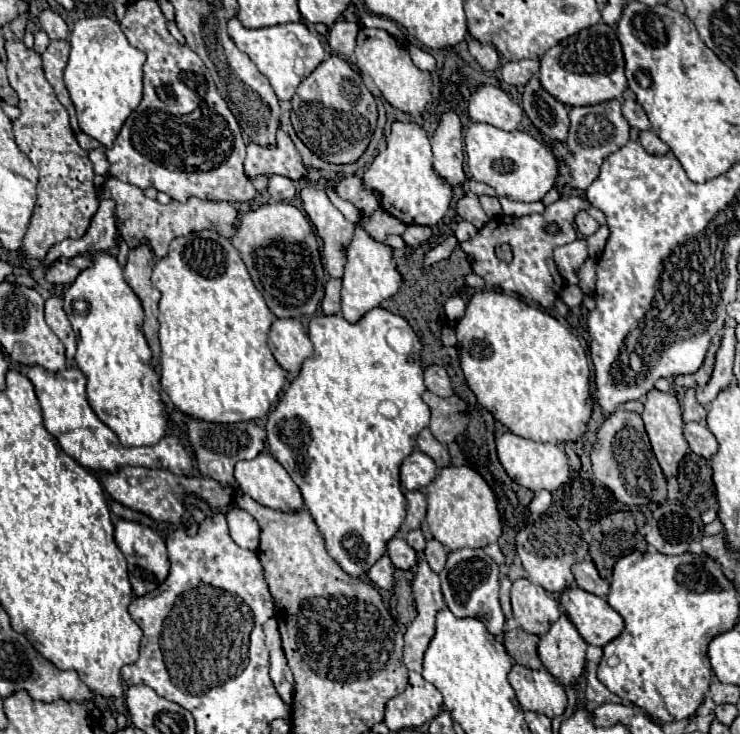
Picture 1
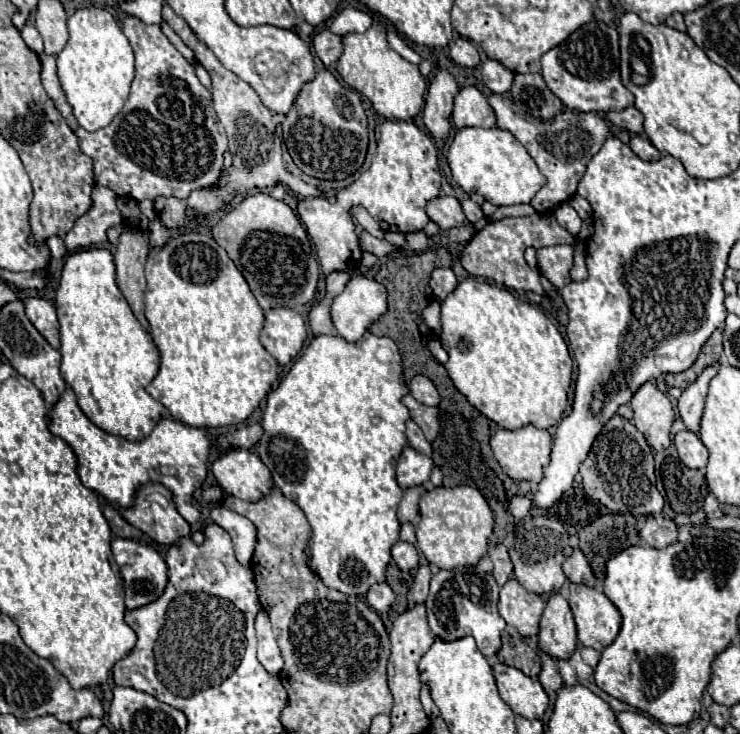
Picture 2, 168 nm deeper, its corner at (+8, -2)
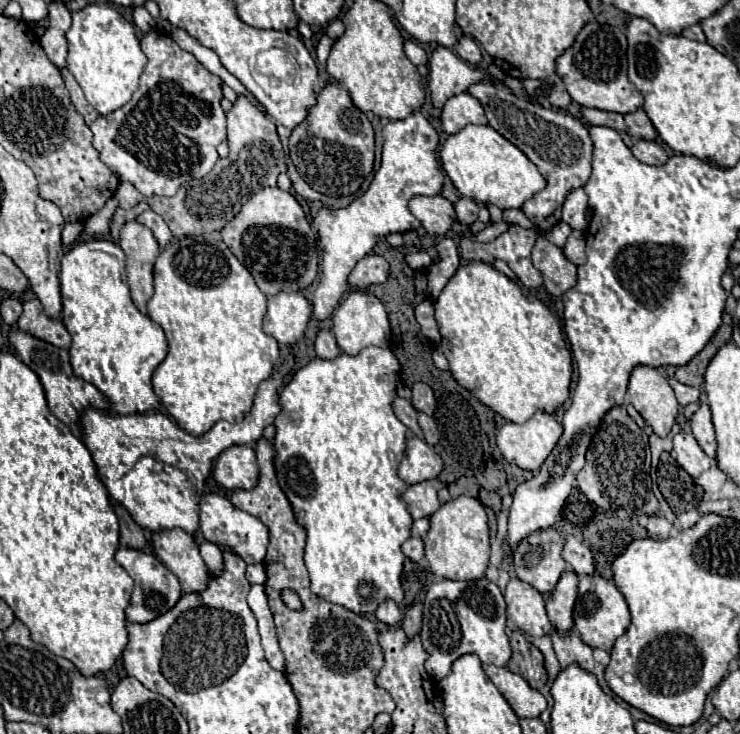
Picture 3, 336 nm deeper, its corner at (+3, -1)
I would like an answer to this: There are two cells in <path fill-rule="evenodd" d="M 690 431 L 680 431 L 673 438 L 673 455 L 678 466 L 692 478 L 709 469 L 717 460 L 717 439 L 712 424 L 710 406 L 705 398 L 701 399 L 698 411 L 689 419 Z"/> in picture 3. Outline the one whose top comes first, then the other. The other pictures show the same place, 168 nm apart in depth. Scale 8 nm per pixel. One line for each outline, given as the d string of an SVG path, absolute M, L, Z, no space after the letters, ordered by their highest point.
M705 398L701 399L701 405L698 411L692 414L689 419L692 434L702 451L710 457L710 459L717 460L717 439L714 425L712 424L710 406L708 406Z
M681 430L674 435L673 441L672 453L675 461L692 478L698 478L703 471L711 467L714 460L702 451L692 432Z

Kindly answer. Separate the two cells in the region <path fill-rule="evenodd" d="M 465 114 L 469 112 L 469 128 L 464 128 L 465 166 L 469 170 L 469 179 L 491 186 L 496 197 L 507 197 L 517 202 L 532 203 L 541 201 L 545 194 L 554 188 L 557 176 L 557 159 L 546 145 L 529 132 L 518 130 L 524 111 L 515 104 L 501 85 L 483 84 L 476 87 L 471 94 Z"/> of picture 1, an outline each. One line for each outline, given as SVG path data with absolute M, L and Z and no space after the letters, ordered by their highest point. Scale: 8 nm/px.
M483 84L471 94L465 114L469 122L491 124L501 130L516 130L521 126L524 111L515 104L501 85Z
M485 123L468 125L464 128L464 153L469 179L491 186L496 197L526 203L541 201L554 188L557 159L540 140L523 130L505 131Z

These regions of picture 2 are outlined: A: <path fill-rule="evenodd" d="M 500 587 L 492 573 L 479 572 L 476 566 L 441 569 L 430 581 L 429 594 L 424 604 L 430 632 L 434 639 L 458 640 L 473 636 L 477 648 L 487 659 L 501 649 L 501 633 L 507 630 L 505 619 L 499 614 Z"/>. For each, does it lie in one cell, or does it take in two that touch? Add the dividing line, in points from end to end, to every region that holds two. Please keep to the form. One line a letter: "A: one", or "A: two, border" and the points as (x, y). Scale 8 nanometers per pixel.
A: one

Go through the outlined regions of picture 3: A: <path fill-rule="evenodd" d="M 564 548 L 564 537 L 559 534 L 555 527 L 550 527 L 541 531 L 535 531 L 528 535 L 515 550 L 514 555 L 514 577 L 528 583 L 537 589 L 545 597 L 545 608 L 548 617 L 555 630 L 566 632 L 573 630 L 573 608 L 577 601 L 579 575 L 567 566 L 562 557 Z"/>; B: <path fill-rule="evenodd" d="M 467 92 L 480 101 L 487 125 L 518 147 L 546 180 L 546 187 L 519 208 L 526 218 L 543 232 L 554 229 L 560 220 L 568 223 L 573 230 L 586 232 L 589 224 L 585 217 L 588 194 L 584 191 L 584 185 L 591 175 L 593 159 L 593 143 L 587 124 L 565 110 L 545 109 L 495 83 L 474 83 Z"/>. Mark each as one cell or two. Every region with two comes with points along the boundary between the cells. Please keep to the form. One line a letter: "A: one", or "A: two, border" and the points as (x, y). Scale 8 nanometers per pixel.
A: two, border (567, 566), (550, 592), (545, 595)
B: two, border (583, 188), (573, 188), (565, 197), (560, 209), (561, 219)

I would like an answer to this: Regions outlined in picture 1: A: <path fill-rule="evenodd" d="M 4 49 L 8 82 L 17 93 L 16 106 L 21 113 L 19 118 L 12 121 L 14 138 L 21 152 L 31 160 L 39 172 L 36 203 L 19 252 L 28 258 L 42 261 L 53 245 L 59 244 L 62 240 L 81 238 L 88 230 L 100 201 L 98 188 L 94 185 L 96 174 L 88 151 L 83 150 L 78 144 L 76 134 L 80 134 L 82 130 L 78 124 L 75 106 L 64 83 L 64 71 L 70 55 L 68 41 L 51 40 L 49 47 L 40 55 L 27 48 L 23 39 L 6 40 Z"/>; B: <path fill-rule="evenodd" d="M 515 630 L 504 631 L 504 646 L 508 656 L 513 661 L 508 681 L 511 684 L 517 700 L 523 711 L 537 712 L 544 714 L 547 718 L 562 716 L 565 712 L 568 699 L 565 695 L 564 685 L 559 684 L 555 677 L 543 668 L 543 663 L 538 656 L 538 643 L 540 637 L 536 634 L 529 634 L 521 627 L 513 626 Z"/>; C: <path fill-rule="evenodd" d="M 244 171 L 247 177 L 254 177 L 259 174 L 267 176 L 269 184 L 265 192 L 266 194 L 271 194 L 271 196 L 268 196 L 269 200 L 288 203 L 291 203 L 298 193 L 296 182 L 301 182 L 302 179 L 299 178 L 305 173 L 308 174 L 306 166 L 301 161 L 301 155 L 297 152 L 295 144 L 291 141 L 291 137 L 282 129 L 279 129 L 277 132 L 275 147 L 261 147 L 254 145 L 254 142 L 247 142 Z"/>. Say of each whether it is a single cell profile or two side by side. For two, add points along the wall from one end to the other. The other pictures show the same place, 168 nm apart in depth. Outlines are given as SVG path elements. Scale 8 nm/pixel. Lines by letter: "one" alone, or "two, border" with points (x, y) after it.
A: two, border (40, 55), (43, 75), (66, 110), (69, 125), (75, 135)
B: two, border (513, 662), (533, 669), (542, 668)
C: two, border (268, 177), (273, 174), (280, 174), (289, 177), (295, 182)

